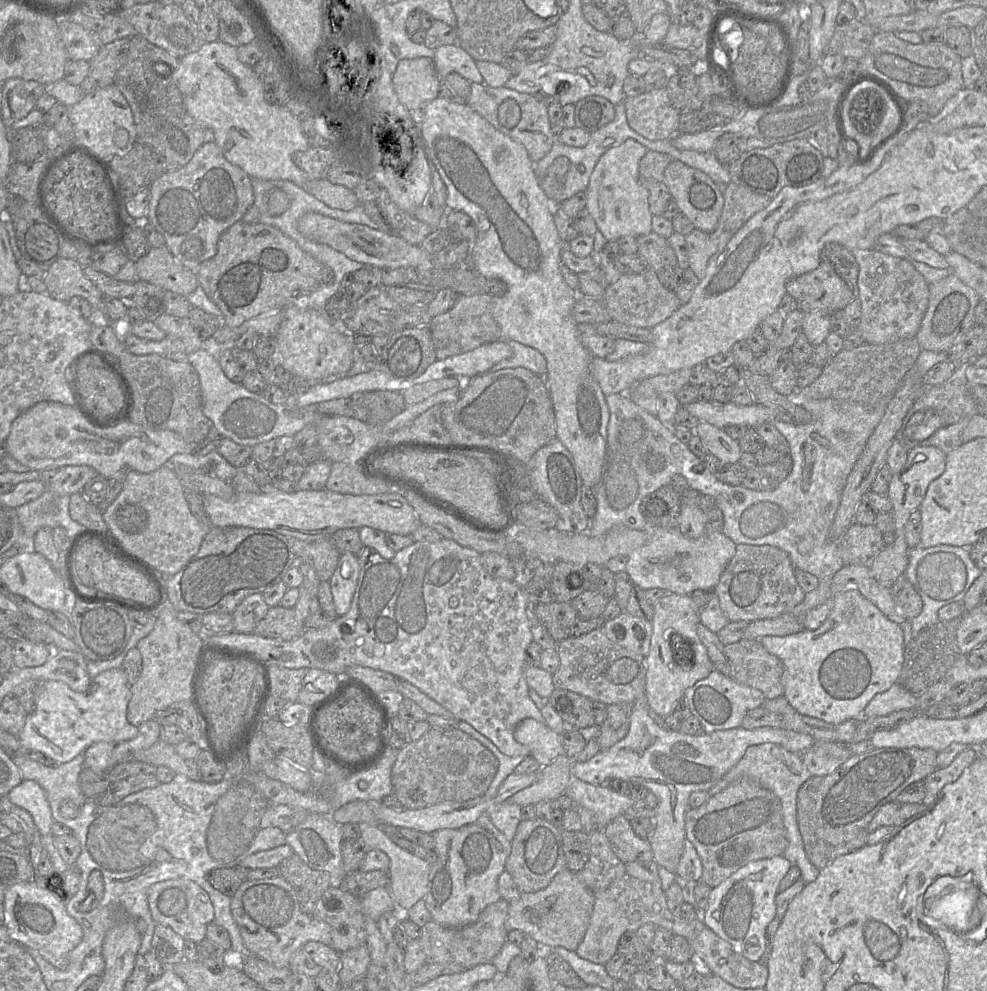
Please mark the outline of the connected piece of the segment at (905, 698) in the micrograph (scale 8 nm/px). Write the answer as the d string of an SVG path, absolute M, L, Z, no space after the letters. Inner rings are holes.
M897 682L887 691L876 694L864 708L861 718L877 718L901 710L915 709L917 700L918 695L909 692Z

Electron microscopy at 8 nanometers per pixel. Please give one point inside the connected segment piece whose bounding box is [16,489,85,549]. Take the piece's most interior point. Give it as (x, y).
(49, 510)

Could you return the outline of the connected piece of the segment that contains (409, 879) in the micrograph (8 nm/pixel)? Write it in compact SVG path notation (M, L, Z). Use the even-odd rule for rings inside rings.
M362 825L361 839L368 849L381 850L389 857L388 889L400 912L409 910L420 899L424 899L431 870L431 865L428 862L396 845L379 829L378 825Z

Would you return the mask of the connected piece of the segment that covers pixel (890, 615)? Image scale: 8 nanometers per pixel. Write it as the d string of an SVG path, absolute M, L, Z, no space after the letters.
M855 562L843 566L831 578L832 598L834 595L858 590L891 621L901 625L907 618L897 608L891 589L879 584L870 574L868 563Z

